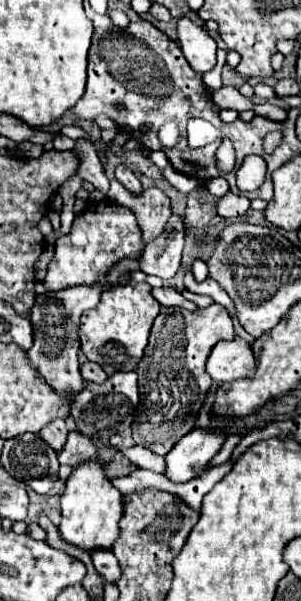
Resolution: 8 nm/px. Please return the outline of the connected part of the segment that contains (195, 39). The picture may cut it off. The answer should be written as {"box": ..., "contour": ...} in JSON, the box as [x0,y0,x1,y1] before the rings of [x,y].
{"box":[177,17,217,73],"contour":[[[181,17],[177,23],[177,37],[185,59],[195,71],[203,73],[215,67],[217,43],[201,25],[193,23],[189,17]]]}

